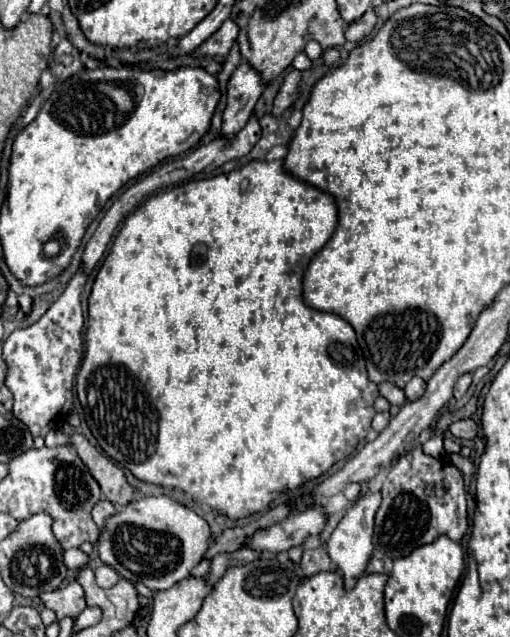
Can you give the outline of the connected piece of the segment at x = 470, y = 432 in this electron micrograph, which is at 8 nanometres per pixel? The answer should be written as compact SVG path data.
M461 418L457 422L453 422L447 432L451 432L455 438L461 438L461 440L471 440L479 434L477 430L477 424L471 420L471 418Z

